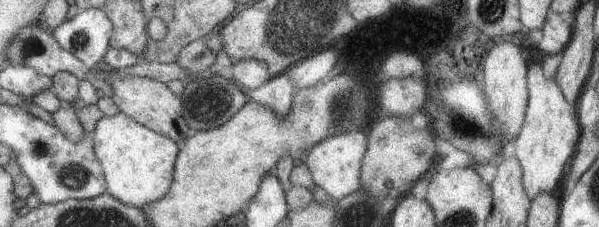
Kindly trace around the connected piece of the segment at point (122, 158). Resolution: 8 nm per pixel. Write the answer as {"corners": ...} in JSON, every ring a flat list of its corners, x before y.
{"corners":[[127,114,104,115,92,132,93,149,101,161,108,185,107,193,127,205,143,208,167,195,173,183,176,157,180,147,132,120]]}

